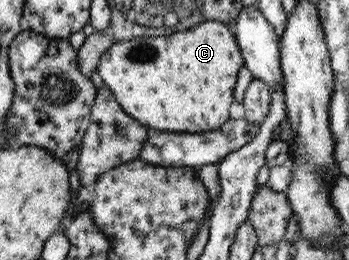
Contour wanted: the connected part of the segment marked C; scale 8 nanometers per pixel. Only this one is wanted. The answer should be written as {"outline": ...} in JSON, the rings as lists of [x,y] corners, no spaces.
{"outline":[[[208,20],[186,32],[114,41],[96,71],[124,111],[151,131],[194,134],[220,129],[228,122],[234,84],[244,62],[229,26]]]}

